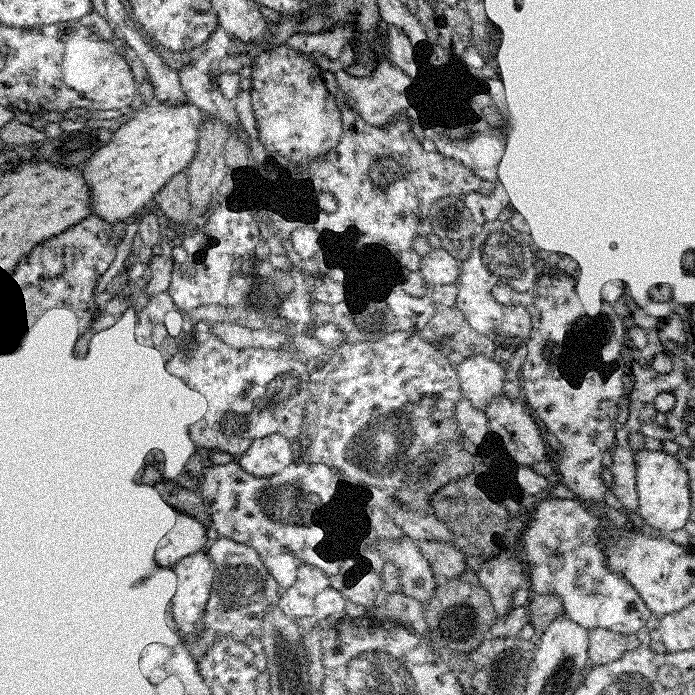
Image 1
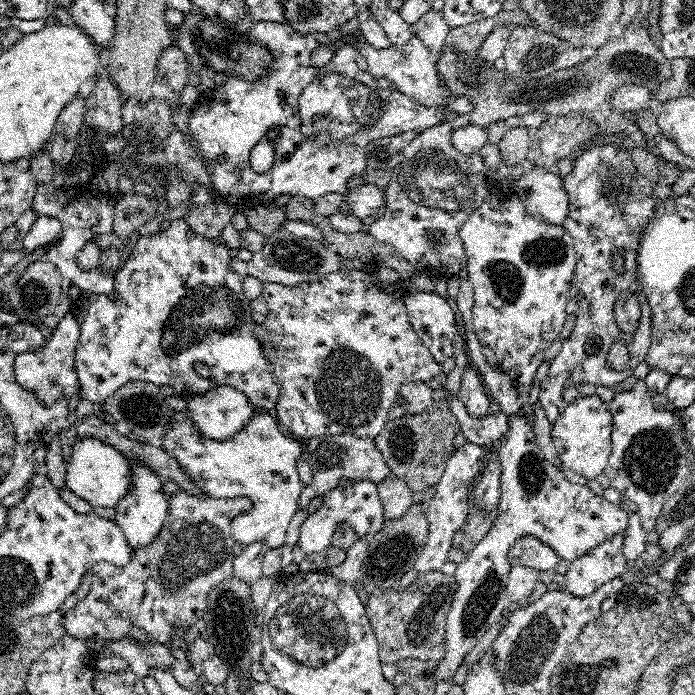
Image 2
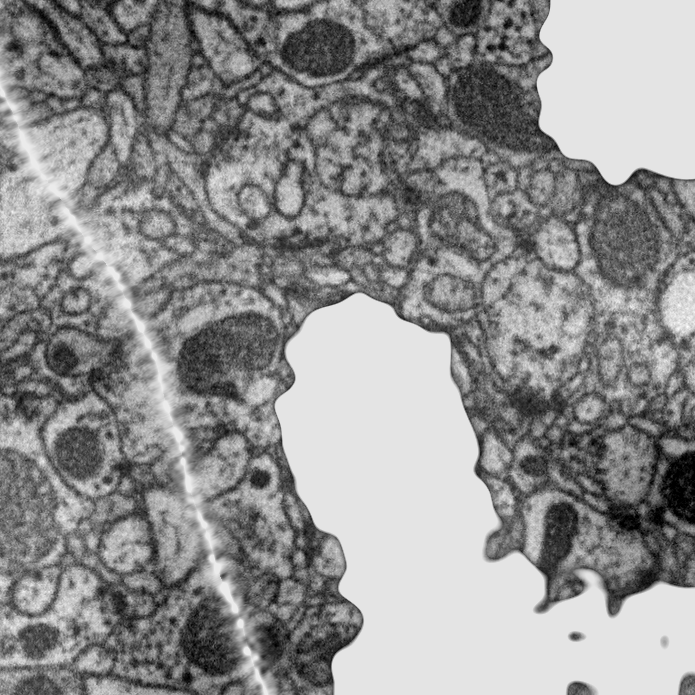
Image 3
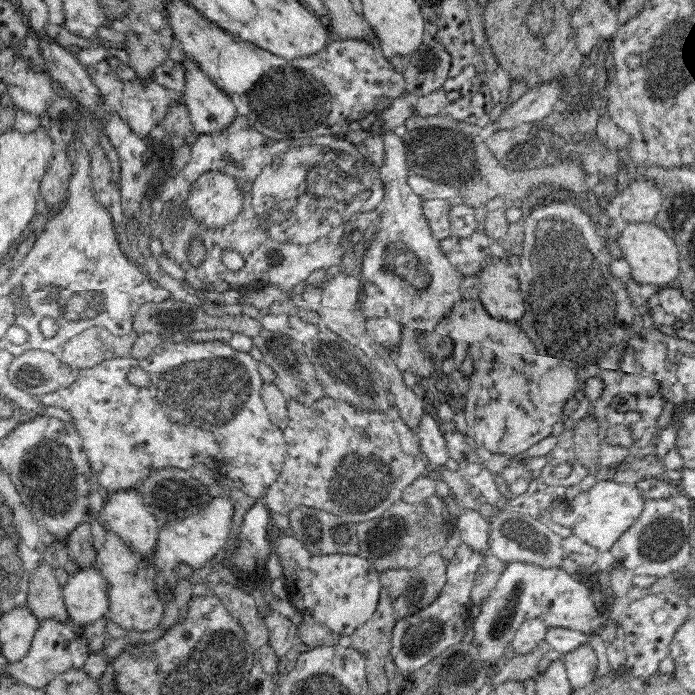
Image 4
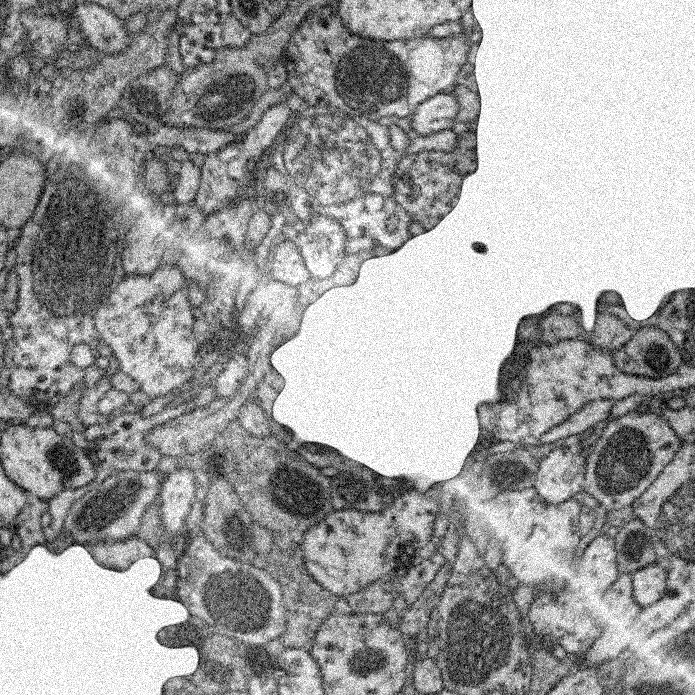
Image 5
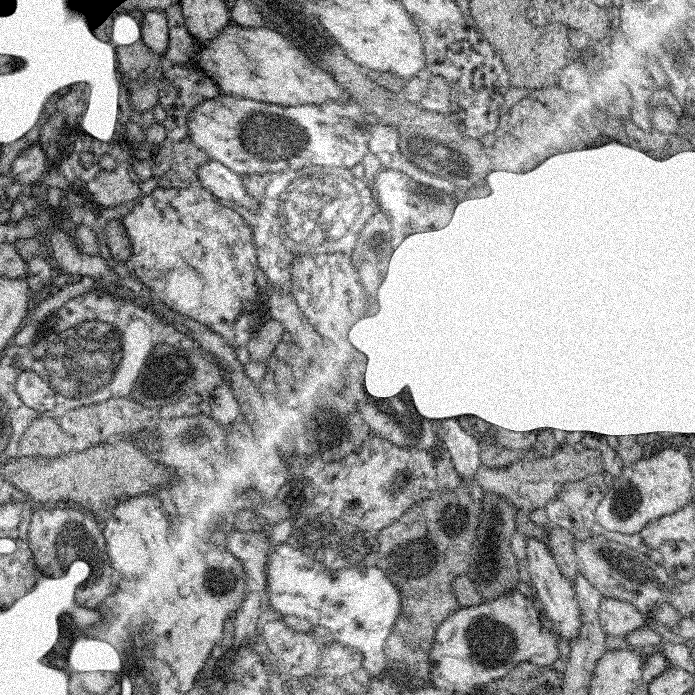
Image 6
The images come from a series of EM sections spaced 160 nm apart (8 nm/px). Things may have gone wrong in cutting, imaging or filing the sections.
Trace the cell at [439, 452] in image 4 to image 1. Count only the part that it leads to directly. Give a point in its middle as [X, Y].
[481, 380]

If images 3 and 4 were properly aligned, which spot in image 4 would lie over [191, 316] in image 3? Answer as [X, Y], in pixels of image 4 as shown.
[168, 360]

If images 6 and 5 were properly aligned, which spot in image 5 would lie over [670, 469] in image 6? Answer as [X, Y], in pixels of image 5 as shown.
[10, 444]

